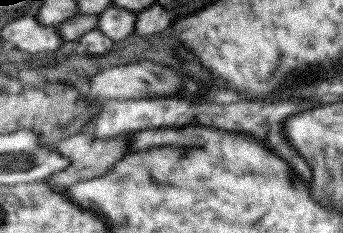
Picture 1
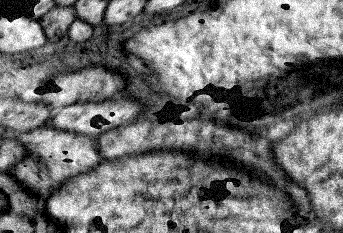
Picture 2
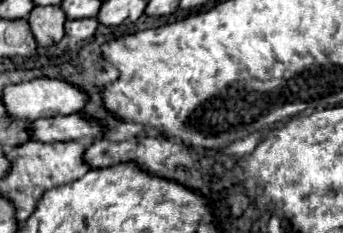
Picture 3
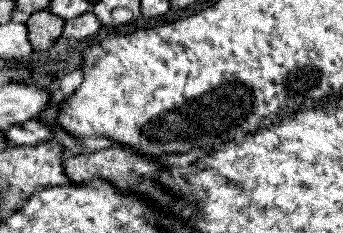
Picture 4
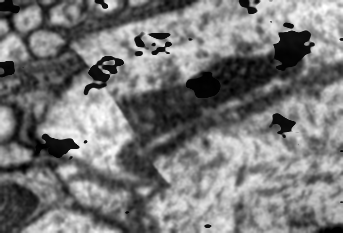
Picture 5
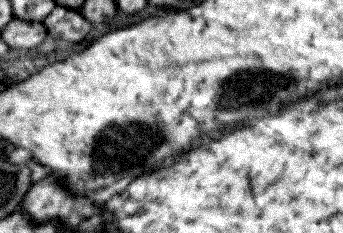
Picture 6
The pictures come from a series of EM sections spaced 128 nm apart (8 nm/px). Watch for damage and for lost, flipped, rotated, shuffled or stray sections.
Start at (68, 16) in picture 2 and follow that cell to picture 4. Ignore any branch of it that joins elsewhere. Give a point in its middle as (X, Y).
(44, 30)

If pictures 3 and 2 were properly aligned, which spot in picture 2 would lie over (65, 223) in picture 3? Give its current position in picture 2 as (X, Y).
(62, 224)

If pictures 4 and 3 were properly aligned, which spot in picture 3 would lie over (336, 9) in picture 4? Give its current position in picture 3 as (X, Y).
(341, 7)

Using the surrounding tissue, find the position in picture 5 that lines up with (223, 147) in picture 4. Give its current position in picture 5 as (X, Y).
(216, 130)

